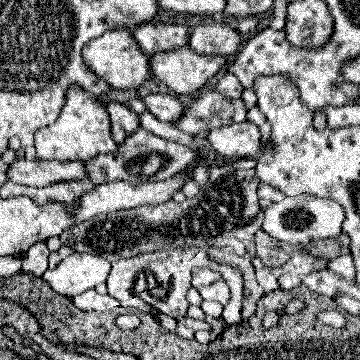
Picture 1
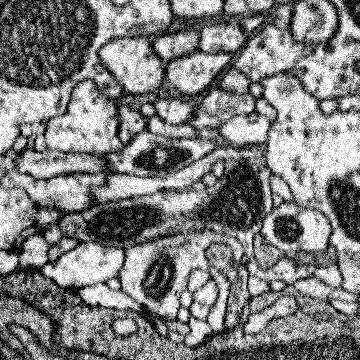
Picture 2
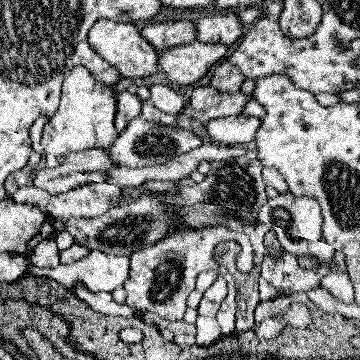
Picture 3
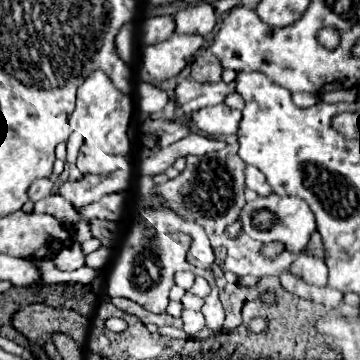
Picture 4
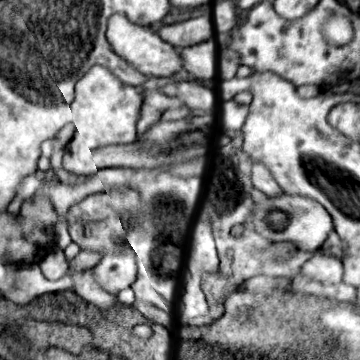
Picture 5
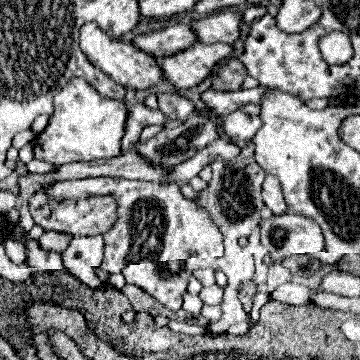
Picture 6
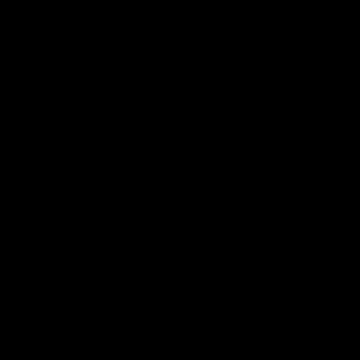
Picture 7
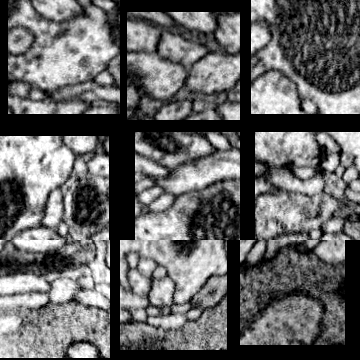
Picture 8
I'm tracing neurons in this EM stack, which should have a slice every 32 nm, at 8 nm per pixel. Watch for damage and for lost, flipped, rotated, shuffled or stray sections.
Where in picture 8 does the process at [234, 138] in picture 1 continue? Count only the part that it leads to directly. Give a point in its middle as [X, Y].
[83, 140]

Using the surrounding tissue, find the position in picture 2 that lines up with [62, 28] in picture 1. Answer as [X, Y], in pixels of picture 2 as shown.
[75, 27]

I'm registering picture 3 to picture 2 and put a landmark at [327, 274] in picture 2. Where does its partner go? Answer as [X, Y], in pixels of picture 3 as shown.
[337, 281]

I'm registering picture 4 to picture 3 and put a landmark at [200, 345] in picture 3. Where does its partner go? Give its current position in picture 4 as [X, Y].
[188, 340]

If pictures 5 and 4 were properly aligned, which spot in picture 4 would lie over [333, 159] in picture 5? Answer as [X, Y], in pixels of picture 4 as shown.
[331, 163]

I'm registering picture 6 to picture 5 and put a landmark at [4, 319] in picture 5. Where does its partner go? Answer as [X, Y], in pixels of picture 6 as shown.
[1, 297]

